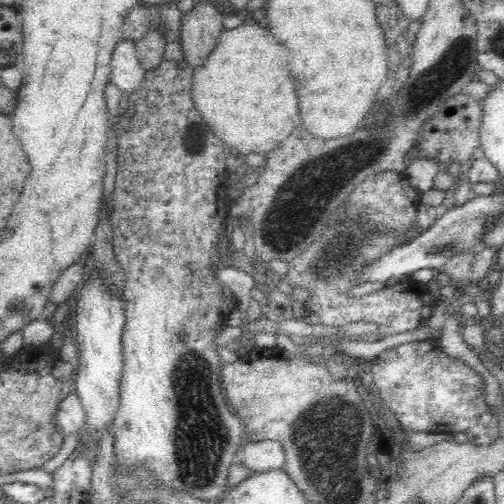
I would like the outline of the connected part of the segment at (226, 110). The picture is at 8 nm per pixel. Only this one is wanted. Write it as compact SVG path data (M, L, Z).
M246 22L236 28L224 29L215 50L208 54L202 66L193 69L191 97L204 122L233 153L250 154L258 152L267 154L290 136L294 126L300 124L298 118L298 96L290 80L290 52L286 46L270 34L271 30L264 24Z

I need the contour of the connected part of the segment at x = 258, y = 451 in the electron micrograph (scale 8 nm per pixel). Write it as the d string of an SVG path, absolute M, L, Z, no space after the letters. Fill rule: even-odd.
M258 441L240 444L234 462L249 468L252 471L280 470L283 468L286 457L284 447L276 441Z

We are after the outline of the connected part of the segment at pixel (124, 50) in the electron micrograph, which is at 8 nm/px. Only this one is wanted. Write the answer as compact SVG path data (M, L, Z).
M122 40L110 60L109 80L121 93L132 94L144 81L144 67L140 64L135 42Z

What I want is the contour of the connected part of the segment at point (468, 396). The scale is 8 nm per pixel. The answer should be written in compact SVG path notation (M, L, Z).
M438 339L400 344L395 348L382 351L372 359L372 374L379 398L394 413L401 428L408 431L448 433L455 435L459 432L467 434L468 442L474 445L490 444L498 437L498 419L491 415L486 406L486 385L484 379L462 361L448 357Z

